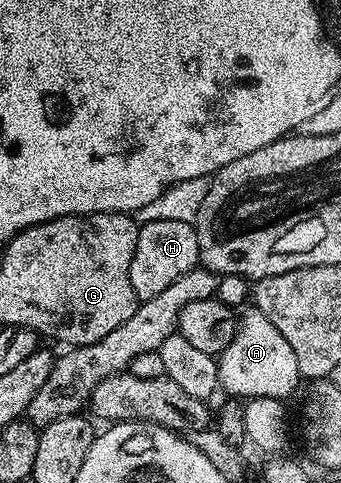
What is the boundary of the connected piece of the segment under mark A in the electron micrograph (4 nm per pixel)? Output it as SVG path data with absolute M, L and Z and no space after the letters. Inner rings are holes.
M254 308L248 310L248 314L245 315L244 318L242 315L242 317L238 319L233 340L224 348L222 354L218 355L217 361L219 363L219 385L224 391L227 389L228 392L231 393L228 395L234 396L239 400L248 400L255 397L271 397L280 400L286 399L286 394L293 393L295 390L295 385L297 385L298 382L301 382L301 375L299 369L297 368L297 356L293 356L293 348L289 348L289 343L285 340L285 336L281 336L281 332L277 332L277 328L273 328L273 324L269 324L269 320L260 310L256 310Z

